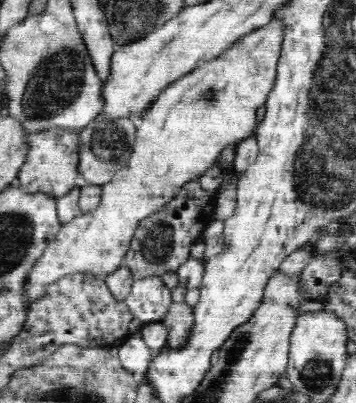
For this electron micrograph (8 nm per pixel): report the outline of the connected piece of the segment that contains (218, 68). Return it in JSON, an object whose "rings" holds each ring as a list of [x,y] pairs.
{"rings":[[[270,21],[267,25],[242,35],[223,55],[204,63],[188,76],[172,83],[144,111],[141,125],[136,130],[133,153],[126,161],[126,168],[122,168],[110,183],[102,187],[97,209],[90,213],[81,212],[74,219],[64,223],[56,238],[44,249],[43,255],[35,259],[35,263],[29,267],[21,291],[21,308],[25,317],[28,316],[30,305],[43,297],[49,286],[67,275],[87,275],[98,279],[107,279],[109,275],[115,275],[124,265],[125,256],[140,229],[140,223],[161,213],[177,199],[183,187],[199,181],[209,169],[213,169],[225,149],[235,148],[241,141],[254,135],[257,124],[255,113],[257,108],[265,103],[265,97],[273,87],[279,47],[281,28],[277,26],[277,22]]]}

